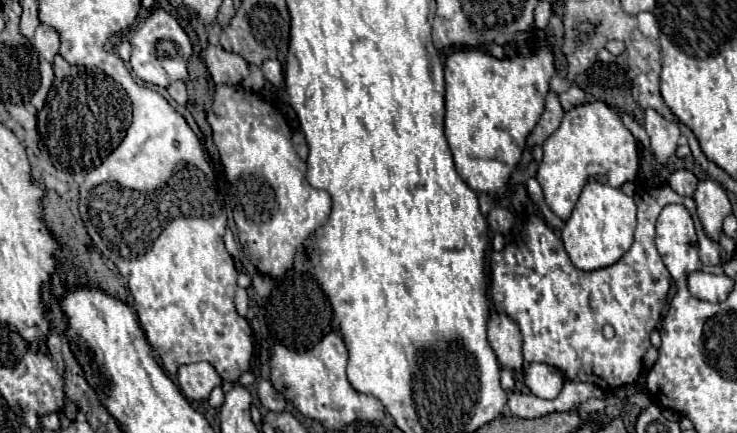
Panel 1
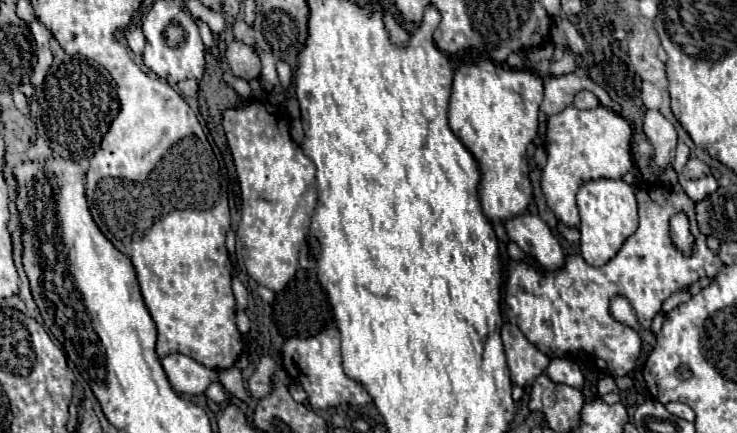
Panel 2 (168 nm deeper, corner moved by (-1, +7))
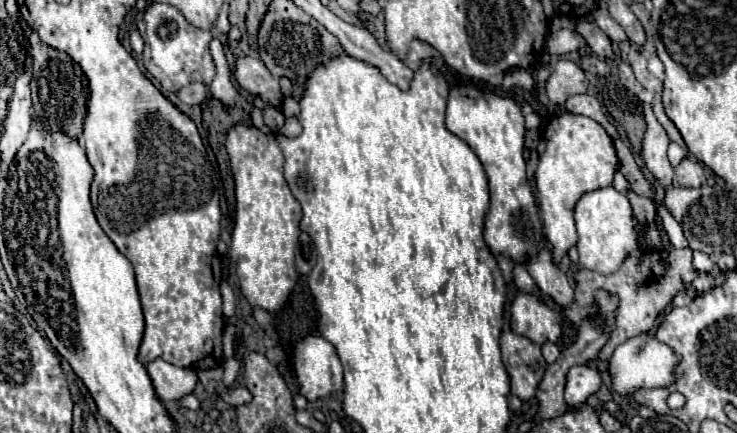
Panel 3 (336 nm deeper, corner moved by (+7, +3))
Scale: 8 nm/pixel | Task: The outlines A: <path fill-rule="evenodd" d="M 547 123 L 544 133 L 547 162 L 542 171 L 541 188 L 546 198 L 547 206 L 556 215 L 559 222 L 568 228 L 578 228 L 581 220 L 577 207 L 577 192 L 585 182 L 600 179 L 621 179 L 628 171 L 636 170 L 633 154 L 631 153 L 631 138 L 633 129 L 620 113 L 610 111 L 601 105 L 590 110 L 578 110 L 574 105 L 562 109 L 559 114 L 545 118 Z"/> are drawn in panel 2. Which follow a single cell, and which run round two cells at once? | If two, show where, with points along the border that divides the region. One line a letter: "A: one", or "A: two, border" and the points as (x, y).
A: one

